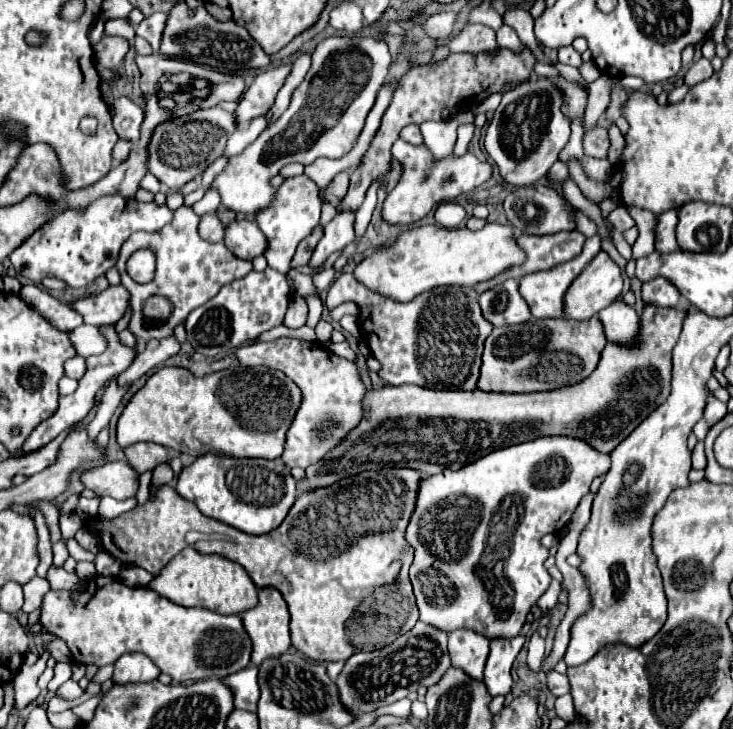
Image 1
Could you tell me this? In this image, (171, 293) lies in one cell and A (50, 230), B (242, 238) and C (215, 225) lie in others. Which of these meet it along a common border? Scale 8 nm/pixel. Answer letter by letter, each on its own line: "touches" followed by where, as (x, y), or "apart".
A: touches (141, 231)
B: touches (235, 254)
C: touches (205, 238)

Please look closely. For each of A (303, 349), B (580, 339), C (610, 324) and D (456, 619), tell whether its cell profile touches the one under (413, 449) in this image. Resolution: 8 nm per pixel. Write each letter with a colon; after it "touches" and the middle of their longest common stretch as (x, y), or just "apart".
A: touches (346, 435)
B: touches (546, 390)
C: touches (629, 346)
D: touches (520, 443)

